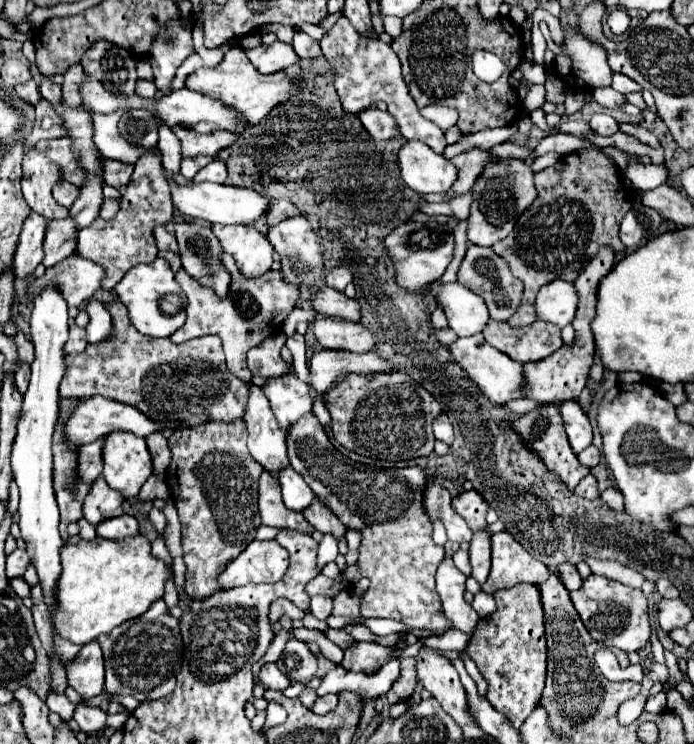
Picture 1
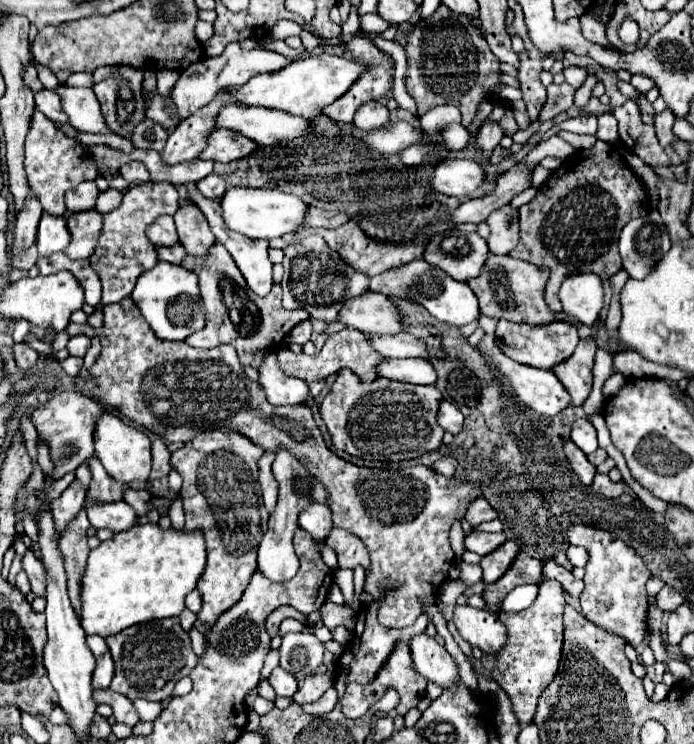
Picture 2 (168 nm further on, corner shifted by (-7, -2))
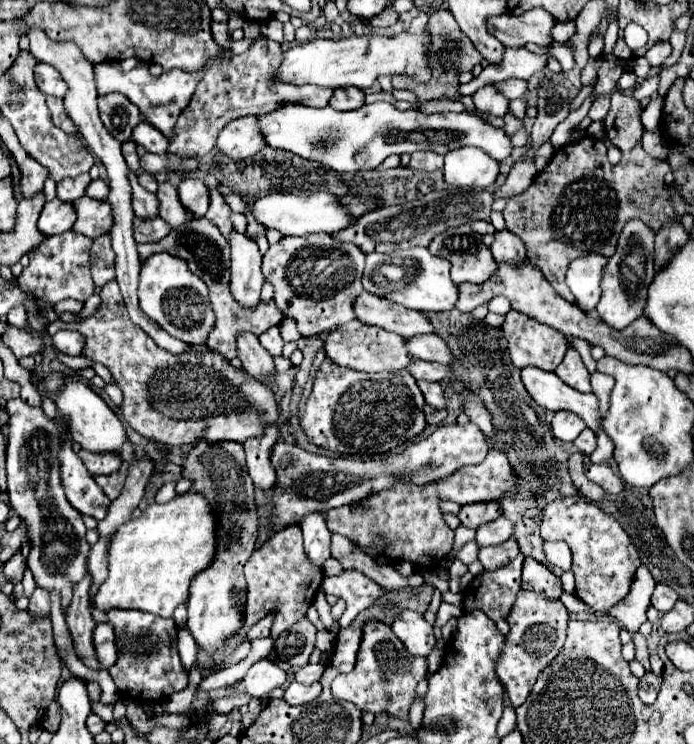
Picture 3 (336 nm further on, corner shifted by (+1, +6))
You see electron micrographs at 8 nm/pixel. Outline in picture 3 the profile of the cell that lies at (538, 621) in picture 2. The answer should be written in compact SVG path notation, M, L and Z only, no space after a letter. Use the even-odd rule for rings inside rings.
M519 591L509 617L511 631L505 637L505 647L501 659L497 661L497 675L501 677L513 707L519 707L527 699L527 695L531 693L537 681L537 675L561 651L565 643L567 623L569 623L569 615L561 601L547 601L541 599L541 595L533 595L533 591Z

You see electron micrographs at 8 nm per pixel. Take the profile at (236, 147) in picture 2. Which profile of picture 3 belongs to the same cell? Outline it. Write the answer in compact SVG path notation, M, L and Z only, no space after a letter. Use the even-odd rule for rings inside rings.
M241 117L227 123L217 139L217 151L229 159L243 161L267 147L265 137L259 131L257 117Z

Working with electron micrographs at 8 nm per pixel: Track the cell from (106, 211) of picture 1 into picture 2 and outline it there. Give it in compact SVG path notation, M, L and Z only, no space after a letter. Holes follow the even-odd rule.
M107 189L107 191L99 193L95 211L101 213L101 215L105 215L105 213L117 209L117 207L121 205L121 201L123 201L123 193L121 193L121 191L117 191L117 189Z

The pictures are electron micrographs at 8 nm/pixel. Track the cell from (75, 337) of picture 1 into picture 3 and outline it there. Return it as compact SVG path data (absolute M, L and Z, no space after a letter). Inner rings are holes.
M59 331L51 337L51 341L65 355L81 355L85 347L85 337L79 331Z

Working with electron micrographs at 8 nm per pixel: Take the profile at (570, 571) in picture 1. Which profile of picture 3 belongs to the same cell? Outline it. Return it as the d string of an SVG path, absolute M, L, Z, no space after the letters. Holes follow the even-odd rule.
M525 557L523 563L523 589L527 591L537 591L537 593L545 593L547 599L559 599L563 589L561 589L561 579L555 577L545 565L541 565L539 561Z

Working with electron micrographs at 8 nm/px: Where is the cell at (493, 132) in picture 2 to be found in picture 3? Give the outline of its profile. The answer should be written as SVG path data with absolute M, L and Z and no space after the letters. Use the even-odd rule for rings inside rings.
M485 85L485 87L477 89L471 95L471 99L479 111L491 113L491 115L505 115L507 107L509 107L509 99L503 93L499 93L493 85Z

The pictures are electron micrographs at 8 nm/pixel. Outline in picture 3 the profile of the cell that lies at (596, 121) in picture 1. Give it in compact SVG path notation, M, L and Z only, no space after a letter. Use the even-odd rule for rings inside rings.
M597 97L595 101L593 101L593 105L591 105L591 109L589 109L589 117L591 117L591 121L603 121L605 119L605 115L607 115L607 111L609 111L609 97Z

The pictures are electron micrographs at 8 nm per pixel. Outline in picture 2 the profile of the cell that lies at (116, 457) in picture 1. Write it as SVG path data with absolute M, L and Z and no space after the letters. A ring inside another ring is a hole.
M105 413L97 427L95 427L95 457L103 463L105 471L121 481L121 483L131 483L131 481L149 481L151 473L151 439L145 431L139 427L125 423L113 413Z

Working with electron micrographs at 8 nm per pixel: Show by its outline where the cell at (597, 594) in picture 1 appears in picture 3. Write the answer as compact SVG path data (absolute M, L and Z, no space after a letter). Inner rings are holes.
M563 497L543 509L543 541L565 541L573 553L575 595L595 611L607 611L629 593L633 575L641 565L639 553L623 527L595 503Z

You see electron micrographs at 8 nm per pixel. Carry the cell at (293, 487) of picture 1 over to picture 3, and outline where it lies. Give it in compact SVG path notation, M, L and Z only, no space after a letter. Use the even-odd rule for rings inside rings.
M309 513L301 523L303 539L305 539L305 555L317 567L331 557L331 531L325 525L325 519L319 513Z

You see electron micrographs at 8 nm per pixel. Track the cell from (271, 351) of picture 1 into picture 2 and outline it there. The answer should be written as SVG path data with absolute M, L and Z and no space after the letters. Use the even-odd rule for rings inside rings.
M345 327L345 329L341 329L339 333L335 333L335 335L331 335L331 337L327 339L327 343L323 345L323 349L321 349L321 353L319 353L317 357L309 357L309 355L305 355L305 353L295 355L291 349L281 347L281 349L277 351L279 369L281 369L285 375L289 375L289 377L299 377L299 379L305 379L307 383L311 383L311 381L327 379L329 375L333 375L333 373L337 373L337 371L349 367L349 369L355 371L361 379L373 381L373 379L377 379L377 375L375 375L375 365L377 365L383 357L377 355L377 351L373 351L373 349L369 347L369 343L365 343L365 339L367 339L367 337L365 337L361 331L357 331L357 329L353 329L353 327Z

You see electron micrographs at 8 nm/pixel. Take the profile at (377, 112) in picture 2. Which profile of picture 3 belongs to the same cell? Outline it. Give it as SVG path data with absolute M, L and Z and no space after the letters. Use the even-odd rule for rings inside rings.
M337 87L329 99L329 105L337 111L351 111L353 107L365 105L365 95L357 87Z

